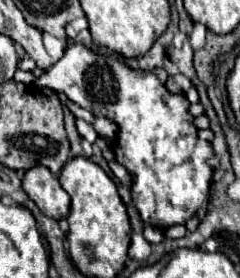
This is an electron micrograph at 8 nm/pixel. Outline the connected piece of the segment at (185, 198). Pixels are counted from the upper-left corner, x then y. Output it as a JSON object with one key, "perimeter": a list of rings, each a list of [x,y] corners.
{"perimeter":[[[80,43],[66,45],[64,55],[48,69],[46,75],[36,79],[36,85],[62,91],[68,95],[68,99],[88,109],[94,117],[106,117],[118,125],[114,155],[116,161],[122,167],[126,167],[132,175],[132,203],[146,225],[156,225],[160,231],[166,231],[170,225],[186,223],[190,217],[198,213],[200,205],[210,195],[212,167],[206,163],[206,159],[212,157],[212,145],[208,141],[198,139],[196,127],[192,125],[192,115],[186,111],[190,103],[184,95],[172,95],[164,87],[164,83],[156,79],[154,73],[130,69],[120,57],[118,61],[102,59],[102,55],[94,53],[92,49]]]}

